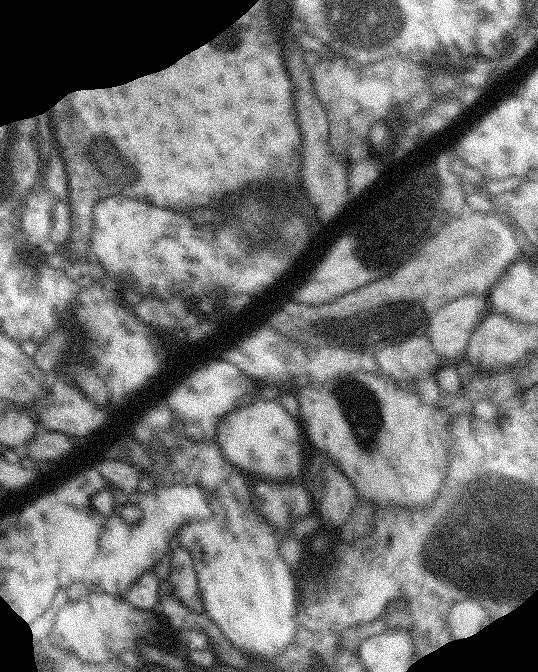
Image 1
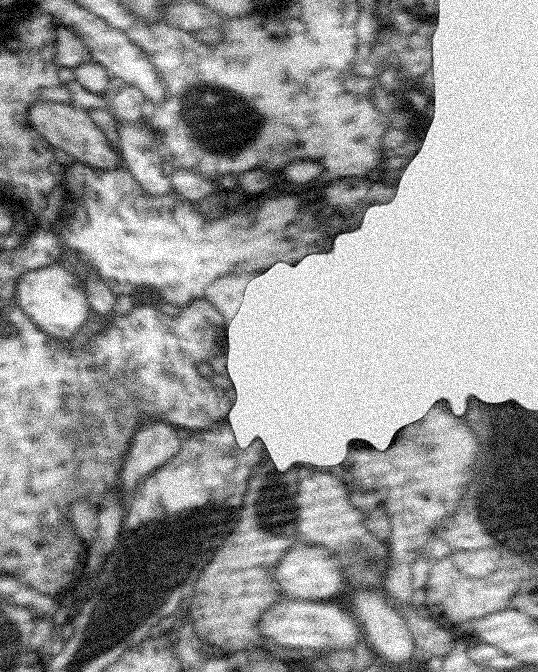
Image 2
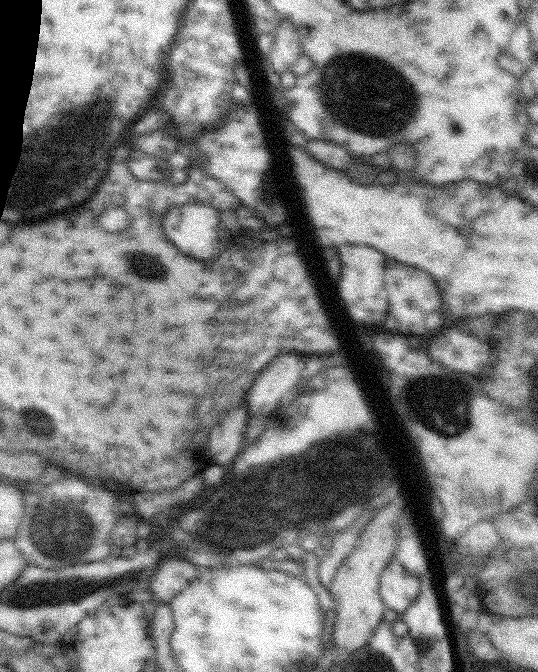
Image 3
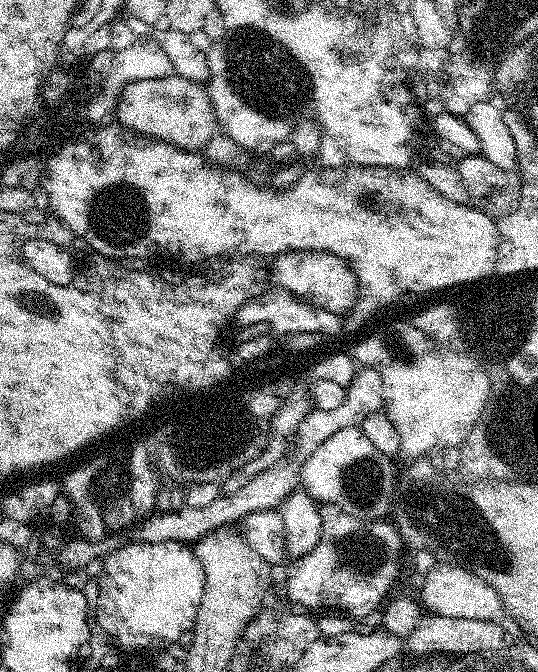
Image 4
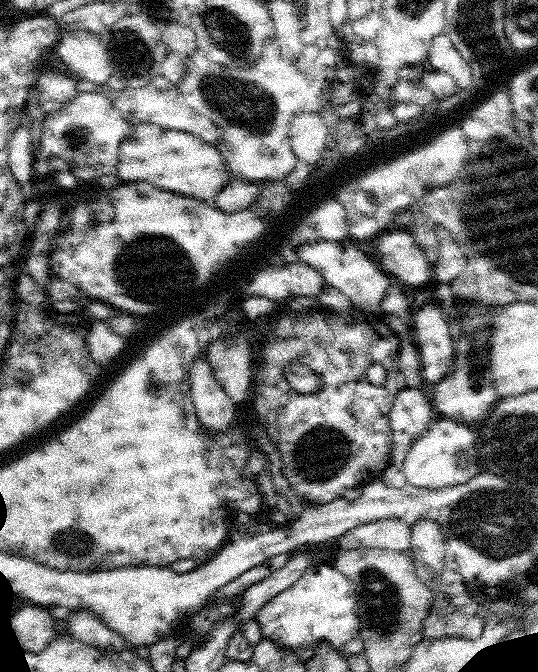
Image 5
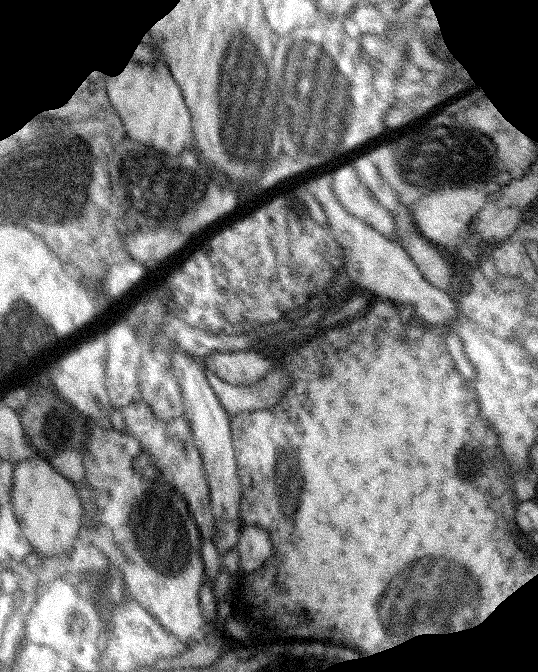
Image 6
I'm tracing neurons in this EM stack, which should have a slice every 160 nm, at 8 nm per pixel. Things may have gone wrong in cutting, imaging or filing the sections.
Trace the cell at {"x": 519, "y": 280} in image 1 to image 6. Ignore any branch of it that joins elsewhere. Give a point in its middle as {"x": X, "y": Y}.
{"x": 356, "y": 199}

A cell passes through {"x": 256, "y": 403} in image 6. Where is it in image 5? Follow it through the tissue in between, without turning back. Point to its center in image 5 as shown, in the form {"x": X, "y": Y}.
{"x": 215, "y": 409}

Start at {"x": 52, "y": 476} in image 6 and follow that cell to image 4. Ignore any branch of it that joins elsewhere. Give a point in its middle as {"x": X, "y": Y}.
{"x": 169, "y": 109}

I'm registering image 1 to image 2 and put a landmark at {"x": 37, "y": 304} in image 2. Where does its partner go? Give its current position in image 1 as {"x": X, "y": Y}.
{"x": 137, "y": 223}

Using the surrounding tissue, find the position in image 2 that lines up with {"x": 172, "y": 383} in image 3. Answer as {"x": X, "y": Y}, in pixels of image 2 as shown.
{"x": 61, "y": 452}

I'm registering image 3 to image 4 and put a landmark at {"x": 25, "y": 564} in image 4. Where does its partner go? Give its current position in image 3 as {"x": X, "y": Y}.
{"x": 116, "y": 591}

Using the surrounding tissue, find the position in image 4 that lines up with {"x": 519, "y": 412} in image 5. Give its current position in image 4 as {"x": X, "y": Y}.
{"x": 424, "y": 462}

